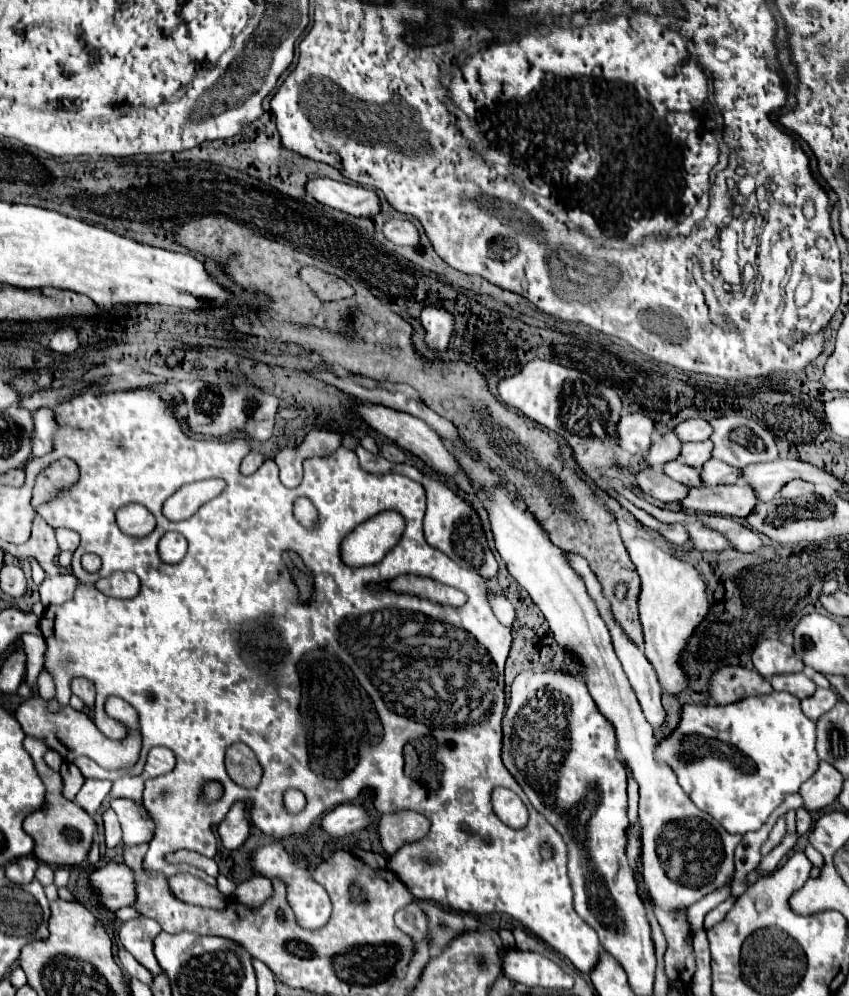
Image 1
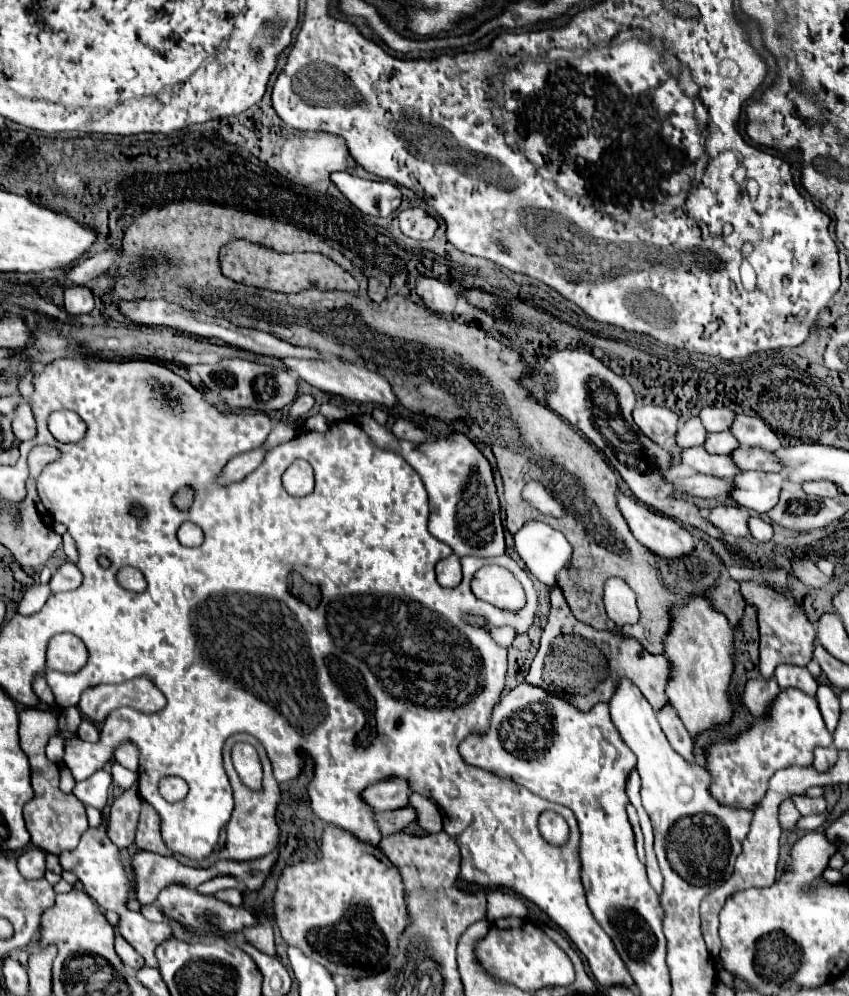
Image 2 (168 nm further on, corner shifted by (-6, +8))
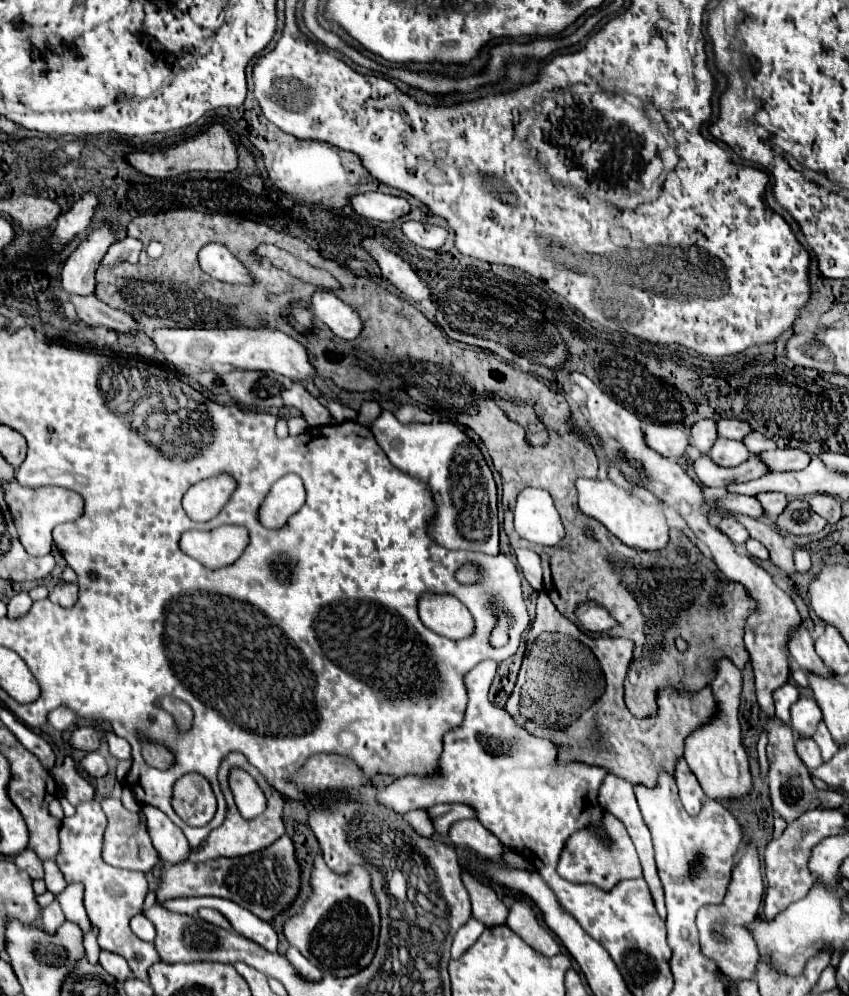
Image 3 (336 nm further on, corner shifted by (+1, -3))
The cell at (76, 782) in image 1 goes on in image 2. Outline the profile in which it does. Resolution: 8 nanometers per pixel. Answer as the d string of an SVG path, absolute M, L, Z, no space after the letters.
M64 765L64 767L60 769L60 775L62 775L62 777L60 777L60 791L62 791L62 793L70 793L70 791L74 789L74 785L76 785L70 769Z

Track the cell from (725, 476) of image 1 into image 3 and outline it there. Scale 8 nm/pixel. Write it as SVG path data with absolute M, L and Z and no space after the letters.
M789 448L789 450L769 450L759 454L763 464L769 468L769 472L795 472L803 470L809 464L809 454Z

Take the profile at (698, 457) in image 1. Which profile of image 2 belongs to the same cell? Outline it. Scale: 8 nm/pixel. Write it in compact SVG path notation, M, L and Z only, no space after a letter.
M722 431L722 433L710 433L706 437L704 447L708 453L732 453L736 447L740 447L740 443L730 431Z

